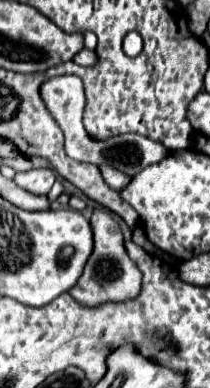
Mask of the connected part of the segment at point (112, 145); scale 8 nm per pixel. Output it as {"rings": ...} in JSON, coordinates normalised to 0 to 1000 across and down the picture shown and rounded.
{"rings":[[[276,196],[276,201],[238,201],[210,222],[200,222],[200,253],[229,273],[229,284],[248,289],[248,299],[267,304],[276,325],[295,330],[305,351],[314,351],[314,397],[371,418],[429,418],[429,423],[514,423],[571,443],[590,443],[600,454],[648,454],[667,438],[686,438],[714,423],[762,418],[771,407],[676,407],[676,351],[657,345],[581,345],[552,356],[514,356],[495,366],[438,366],[438,356],[419,356],[400,325],[390,325],[390,289],[400,289],[400,227],[381,201],[362,196]]]}

